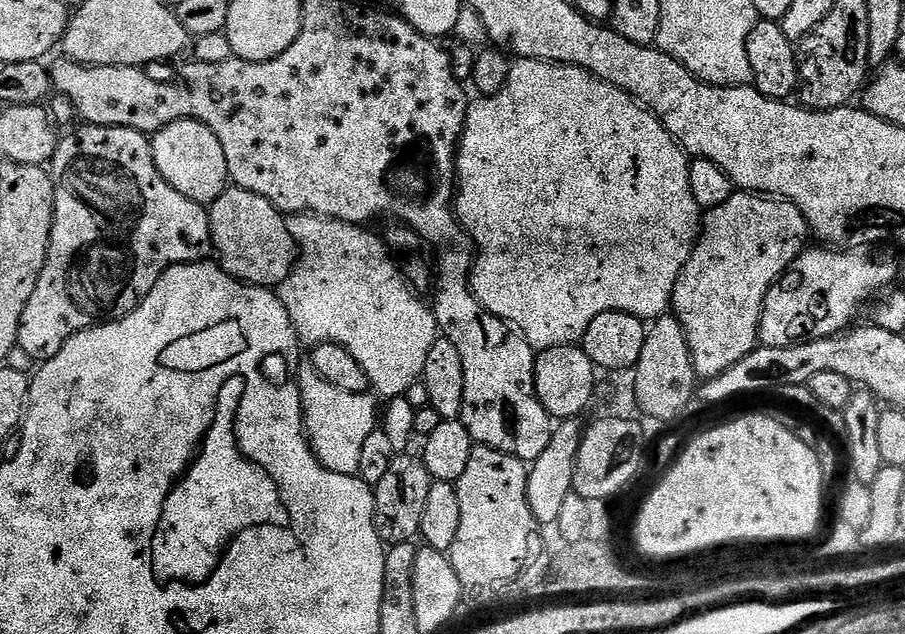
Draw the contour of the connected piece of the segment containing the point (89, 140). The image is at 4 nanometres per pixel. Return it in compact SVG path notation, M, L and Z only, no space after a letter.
M97 124L80 126L77 132L72 132L65 140L63 137L59 141L56 153L52 155L50 168L55 173L56 182L56 213L50 234L50 250L46 258L46 266L38 278L38 286L34 286L34 294L30 294L30 302L26 302L26 310L22 314L22 322L18 330L19 351L21 353L24 351L30 359L36 360L35 362L54 358L54 354L58 354L58 350L62 350L66 341L74 338L74 334L84 332L87 328L94 328L98 324L107 324L109 320L121 320L124 316L128 316L147 298L150 290L154 290L154 282L158 282L158 278L162 278L162 274L166 274L166 270L179 264L195 264L203 261L207 257L204 255L213 251L212 227L208 221L208 208L186 198L186 194L178 194L178 190L174 190L174 186L170 186L170 182L166 182L166 178L162 178L162 174L154 162L151 139L145 133L133 128L115 128Z

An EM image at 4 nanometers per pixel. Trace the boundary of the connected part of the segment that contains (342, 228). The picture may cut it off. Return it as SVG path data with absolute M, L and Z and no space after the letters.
M292 214L287 217L287 221L290 234L296 239L298 245L298 255L296 257L296 264L292 267L291 274L278 285L278 295L282 306L286 306L286 314L290 314L290 322L294 326L294 330L300 335L301 345L315 346L317 344L334 343L342 346L354 356L358 362L358 366L365 371L366 378L369 380L371 387L375 391L377 388L384 395L384 398L407 394L410 386L414 386L423 377L426 357L430 354L430 346L434 346L434 342L438 338L435 311L429 305L427 308L420 301L423 299L417 293L413 292L410 285L404 281L404 275L400 272L400 268L397 266L395 260L392 259L392 254L388 251L387 243L381 237L379 240L374 233L368 232L372 230L358 224L347 224L341 220L333 220L311 214Z

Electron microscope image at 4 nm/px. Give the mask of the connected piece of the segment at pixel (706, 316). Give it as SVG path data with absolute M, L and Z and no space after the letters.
M736 190L722 206L711 209L703 217L702 231L674 286L670 307L686 334L697 377L722 374L758 347L760 315L766 294L805 251L807 240L810 240L810 229L806 218L798 206L783 198Z

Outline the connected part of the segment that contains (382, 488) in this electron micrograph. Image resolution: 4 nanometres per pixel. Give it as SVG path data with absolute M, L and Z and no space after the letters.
M396 454L391 458L388 469L380 476L380 481L375 481L376 493L376 529L380 539L385 545L406 544L415 541L420 536L422 526L422 510L426 510L426 494L430 494L430 486L433 484L432 475L426 470L423 459L419 455Z

